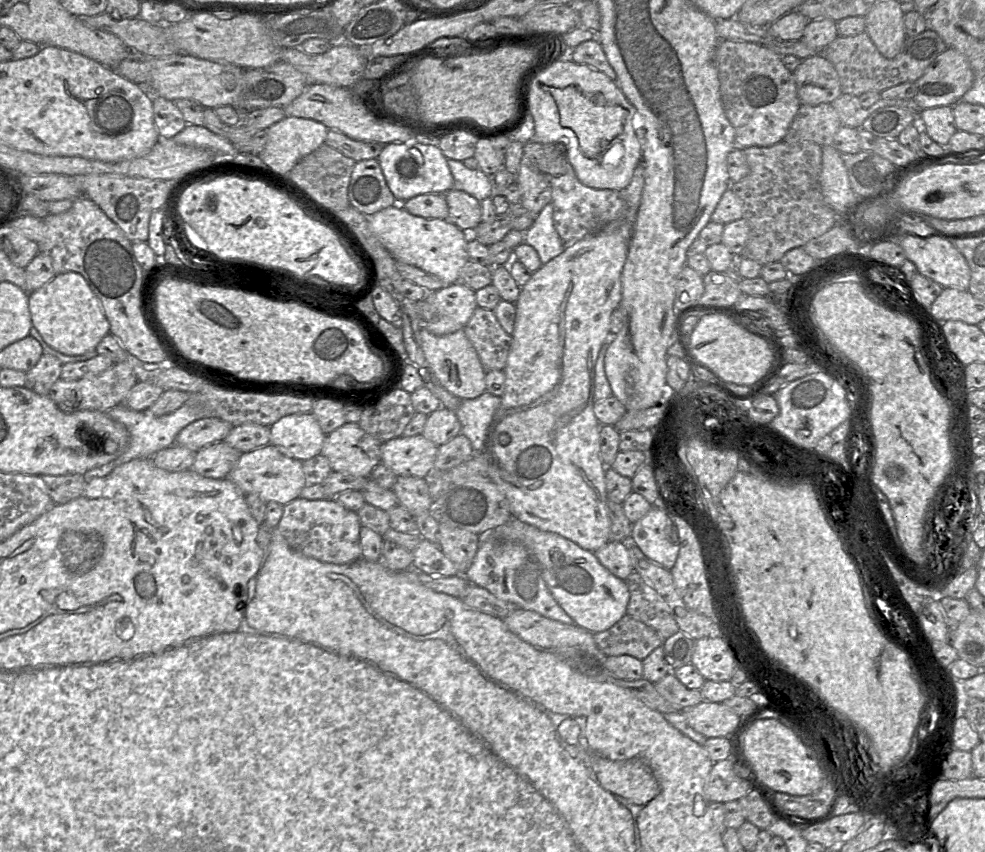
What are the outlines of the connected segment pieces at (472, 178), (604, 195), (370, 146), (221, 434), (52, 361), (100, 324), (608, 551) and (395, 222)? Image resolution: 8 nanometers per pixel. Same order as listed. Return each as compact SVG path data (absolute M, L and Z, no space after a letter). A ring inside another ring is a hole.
M448 159L447 165L454 179L453 190L463 191L479 202L494 195L493 180L480 169L471 170L453 159Z
M527 139L524 142L523 154L528 156L551 187L553 225L565 244L593 235L626 214L624 191L594 189L582 184L566 157L565 148L560 144L543 144Z
M328 130L324 143L356 162L377 159L384 147L377 142L354 140L335 130Z
M201 418L184 427L178 433L174 444L197 452L213 443L223 441L233 427L219 418Z
M44 353L38 363L26 373L26 387L40 395L48 395L52 385L60 379L62 363L55 356Z
M65 272L57 274L42 287L28 294L28 305L33 326L50 347L62 354L75 356L94 351L102 338L110 333L109 322L103 313L98 298L79 273Z
M610 541L593 553L599 562L619 579L625 580L634 572L627 543Z
M396 204L366 216L372 232L396 262L413 265L437 276L445 285L460 279L460 270L469 260L467 244L470 233L445 219L425 219L407 212Z

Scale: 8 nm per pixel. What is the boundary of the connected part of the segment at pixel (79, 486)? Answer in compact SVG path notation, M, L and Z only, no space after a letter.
M40 475L46 492L55 504L65 504L80 497L87 485L87 475Z

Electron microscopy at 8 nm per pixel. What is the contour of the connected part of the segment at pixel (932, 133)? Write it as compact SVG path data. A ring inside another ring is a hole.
M952 106L923 109L917 117L919 133L926 132L936 143L947 147L957 131Z

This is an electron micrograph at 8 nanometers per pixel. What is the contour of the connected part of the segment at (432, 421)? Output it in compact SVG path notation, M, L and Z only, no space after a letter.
M440 407L428 415L422 435L440 446L461 433L461 423L455 411Z

